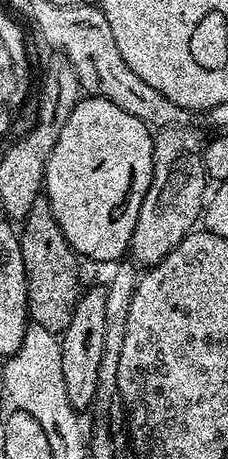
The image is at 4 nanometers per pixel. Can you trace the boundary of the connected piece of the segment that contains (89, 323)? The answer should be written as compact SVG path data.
M106 287L91 288L82 293L73 310L73 319L69 321L67 329L61 333L59 349L61 350L61 374L65 377L65 394L69 394L69 402L74 406L76 413L83 411L94 402L95 396L100 395L98 388L98 371L101 369L101 354L105 352L105 302Z

